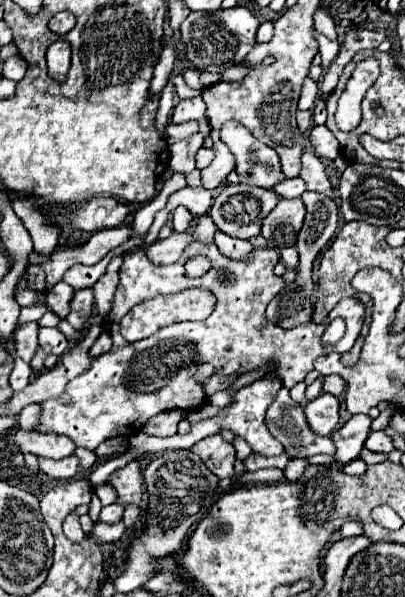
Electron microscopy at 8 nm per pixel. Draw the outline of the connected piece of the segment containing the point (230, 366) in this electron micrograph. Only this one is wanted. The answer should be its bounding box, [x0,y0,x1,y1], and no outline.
[36,241,364,451]

